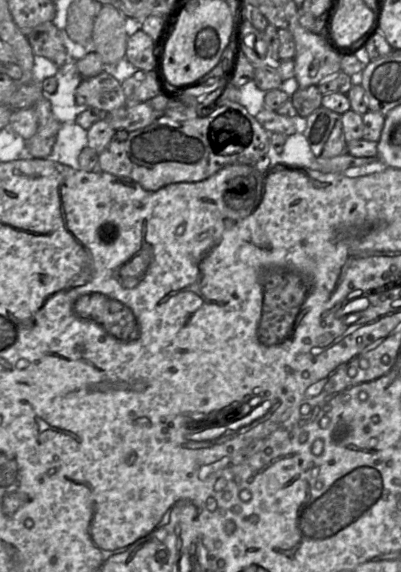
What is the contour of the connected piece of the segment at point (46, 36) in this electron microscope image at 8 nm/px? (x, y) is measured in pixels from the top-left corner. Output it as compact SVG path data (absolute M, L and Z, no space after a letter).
M53 21L45 22L27 33L26 38L36 56L41 56L54 62L58 52L65 52L62 32Z

